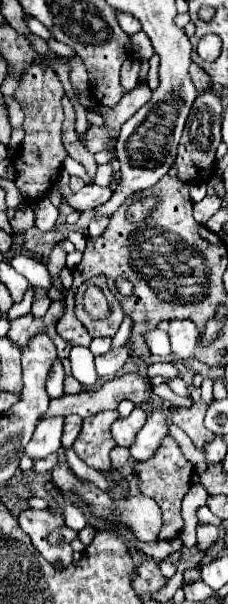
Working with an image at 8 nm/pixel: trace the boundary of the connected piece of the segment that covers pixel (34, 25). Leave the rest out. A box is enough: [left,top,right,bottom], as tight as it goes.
[24,16,53,40]

